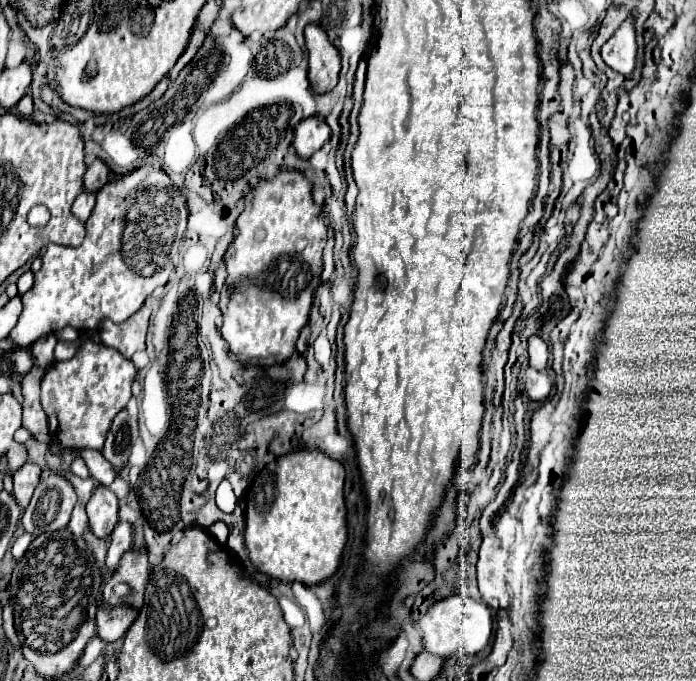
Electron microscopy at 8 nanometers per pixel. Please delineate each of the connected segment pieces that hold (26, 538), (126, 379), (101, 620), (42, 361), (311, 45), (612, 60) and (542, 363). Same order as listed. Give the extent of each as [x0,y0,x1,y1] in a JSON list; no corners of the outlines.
[[11,532,33,560],[41,340,137,450],[97,608,137,642],[31,336,57,366],[305,24,341,94],[601,18,635,74],[529,336,549,372]]

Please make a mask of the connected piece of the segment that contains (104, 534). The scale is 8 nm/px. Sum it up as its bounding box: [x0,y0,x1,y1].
[87,486,119,540]

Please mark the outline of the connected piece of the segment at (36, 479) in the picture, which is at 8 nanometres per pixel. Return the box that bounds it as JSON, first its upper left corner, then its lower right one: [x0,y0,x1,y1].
[13,464,41,512]

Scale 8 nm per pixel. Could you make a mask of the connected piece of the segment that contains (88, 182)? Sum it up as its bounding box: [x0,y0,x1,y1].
[85,158,109,192]

